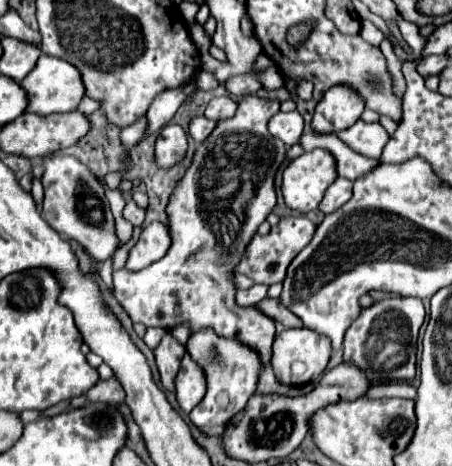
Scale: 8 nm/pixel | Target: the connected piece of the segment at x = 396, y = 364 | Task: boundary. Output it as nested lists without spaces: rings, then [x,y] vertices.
[[[386,297],[370,307],[360,309],[360,315],[354,319],[344,337],[344,361],[352,361],[360,371],[364,371],[364,375],[370,379],[372,385],[388,381],[412,381],[416,375],[418,329],[424,323],[424,315],[426,313],[422,301],[414,297]]]

